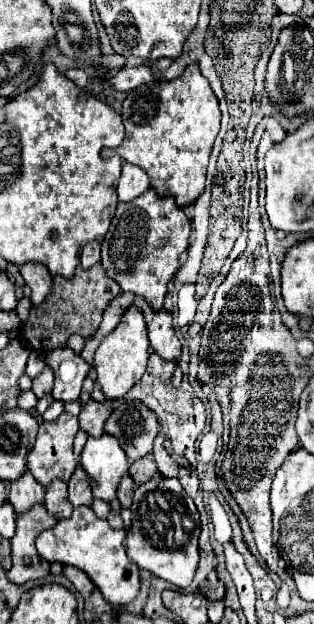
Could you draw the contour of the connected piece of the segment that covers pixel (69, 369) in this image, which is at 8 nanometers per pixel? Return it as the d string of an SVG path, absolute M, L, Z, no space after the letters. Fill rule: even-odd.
M70 348L50 350L44 360L54 370L54 376L56 376L52 396L62 402L78 400L82 382L88 376L90 364L80 354L74 354Z

